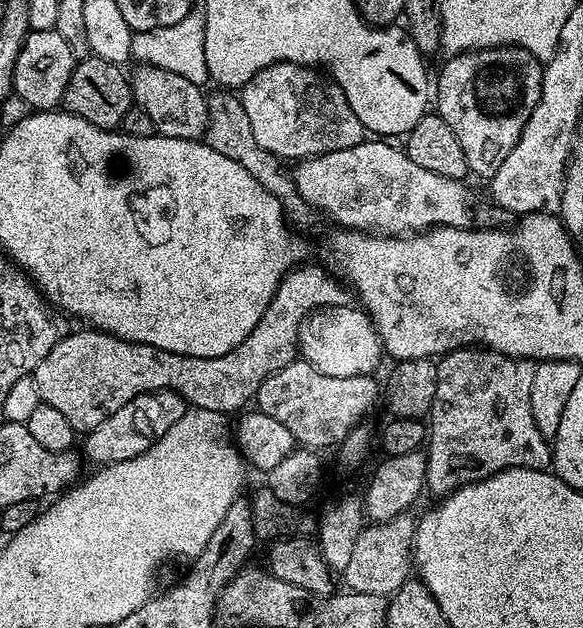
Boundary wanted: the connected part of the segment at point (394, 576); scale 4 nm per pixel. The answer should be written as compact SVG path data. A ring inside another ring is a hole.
M405 512L386 522L367 525L360 531L356 545L352 547L352 557L348 559L348 568L344 571L344 578L350 585L347 587L353 593L389 596L411 577L416 522L410 516Z

